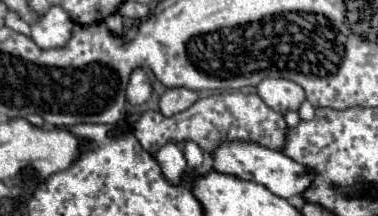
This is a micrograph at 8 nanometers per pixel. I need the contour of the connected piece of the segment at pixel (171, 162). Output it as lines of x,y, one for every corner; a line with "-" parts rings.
166,144
162,146
158,152
156,152
156,162
164,174
164,178
170,182
170,184
182,184
184,182
184,174
188,170
188,164
186,164
186,158
182,154
182,150
176,146
176,144

